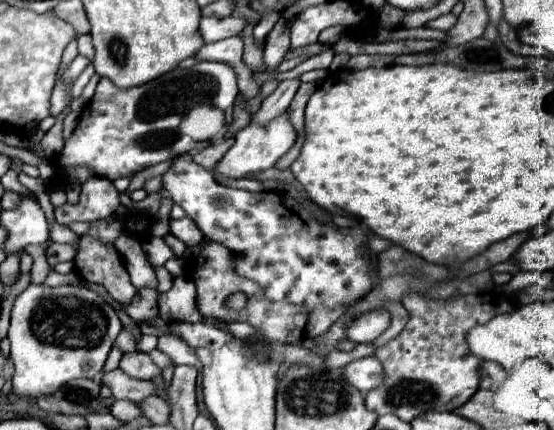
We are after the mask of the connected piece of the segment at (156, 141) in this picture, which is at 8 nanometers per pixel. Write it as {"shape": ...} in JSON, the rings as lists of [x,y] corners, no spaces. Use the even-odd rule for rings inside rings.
{"shape":[[[197,62],[187,70],[175,68],[153,82],[145,82],[145,86],[133,86],[129,90],[119,90],[109,78],[101,78],[95,96],[83,108],[79,124],[59,152],[55,166],[87,166],[95,176],[109,180],[133,176],[143,168],[195,150],[195,140],[179,134],[183,116],[197,104],[209,104],[221,108],[229,122],[237,94],[237,76],[223,62]]]}

